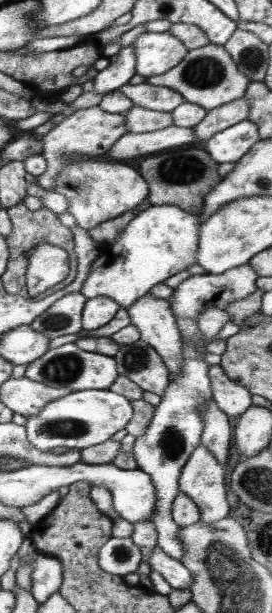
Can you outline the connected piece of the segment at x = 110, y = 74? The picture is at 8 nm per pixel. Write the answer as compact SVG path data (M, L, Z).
M129 45L120 49L115 62L111 60L110 65L97 73L92 80L94 85L91 91L103 96L121 88L134 74L136 74L136 56L134 46Z

